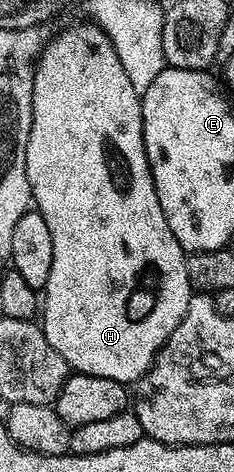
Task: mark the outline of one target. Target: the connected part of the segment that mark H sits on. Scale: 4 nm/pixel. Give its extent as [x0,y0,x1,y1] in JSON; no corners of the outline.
[26,21,194,385]

